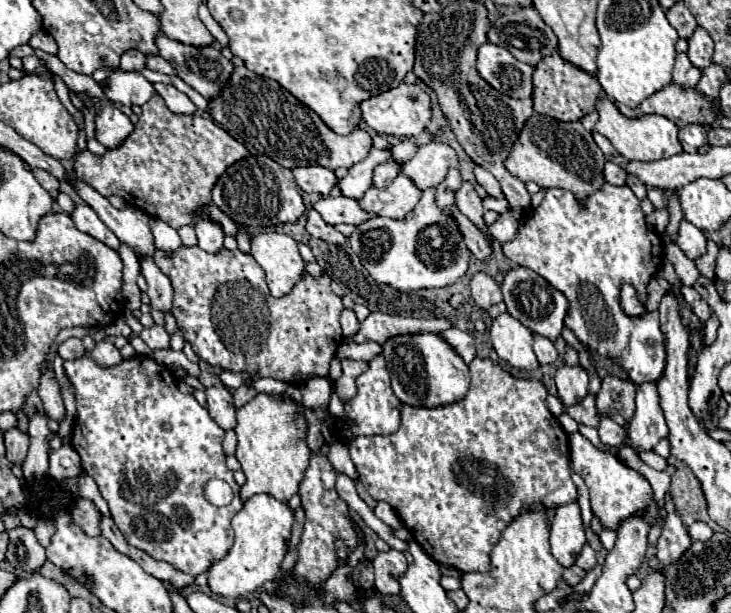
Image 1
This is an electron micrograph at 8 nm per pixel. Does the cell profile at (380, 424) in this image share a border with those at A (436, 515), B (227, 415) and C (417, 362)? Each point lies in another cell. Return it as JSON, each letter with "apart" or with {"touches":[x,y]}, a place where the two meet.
{"A":{"touches":[382,434]},"B":"apart","C":{"touches":[389,378]}}

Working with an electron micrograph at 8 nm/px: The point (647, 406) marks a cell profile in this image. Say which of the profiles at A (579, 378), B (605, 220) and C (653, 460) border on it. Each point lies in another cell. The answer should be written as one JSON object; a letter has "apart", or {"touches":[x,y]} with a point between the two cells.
{"A":"apart","B":{"touches":[646,381]},"C":{"touches":[645,450]}}

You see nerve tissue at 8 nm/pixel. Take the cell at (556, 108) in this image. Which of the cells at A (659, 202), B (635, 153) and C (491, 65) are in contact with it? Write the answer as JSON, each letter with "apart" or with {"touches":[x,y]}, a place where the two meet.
{"A":"apart","B":{"touches":[597,100]},"C":{"touches":[531,82]}}

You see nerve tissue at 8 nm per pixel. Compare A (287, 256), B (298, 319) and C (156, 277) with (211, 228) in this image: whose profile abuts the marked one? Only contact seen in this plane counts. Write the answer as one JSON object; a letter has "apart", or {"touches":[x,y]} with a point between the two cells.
{"A":"apart","B":{"touches":[208,251]},"C":"apart"}

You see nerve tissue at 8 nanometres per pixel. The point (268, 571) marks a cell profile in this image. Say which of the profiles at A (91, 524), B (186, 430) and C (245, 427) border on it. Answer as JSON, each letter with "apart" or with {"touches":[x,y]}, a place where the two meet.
{"A":"apart","B":{"touches":[234,537]},"C":{"touches":[269,495]}}

